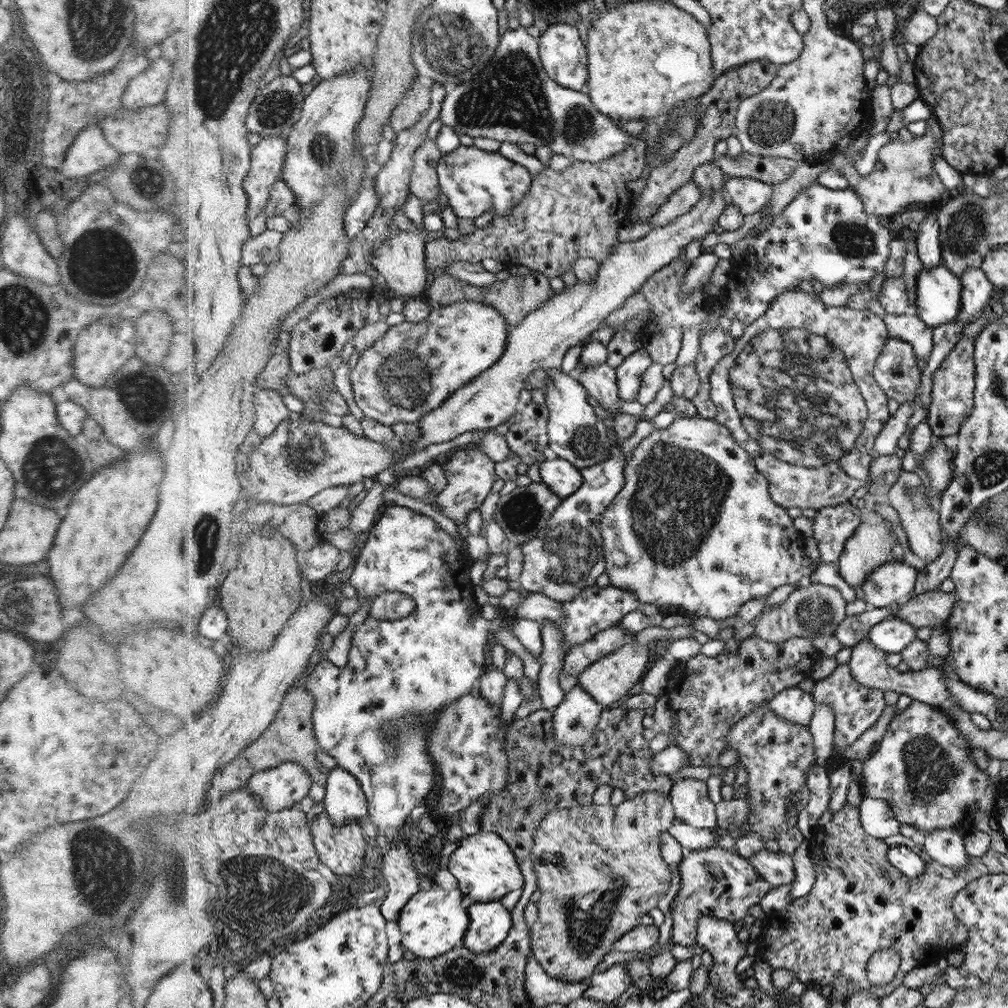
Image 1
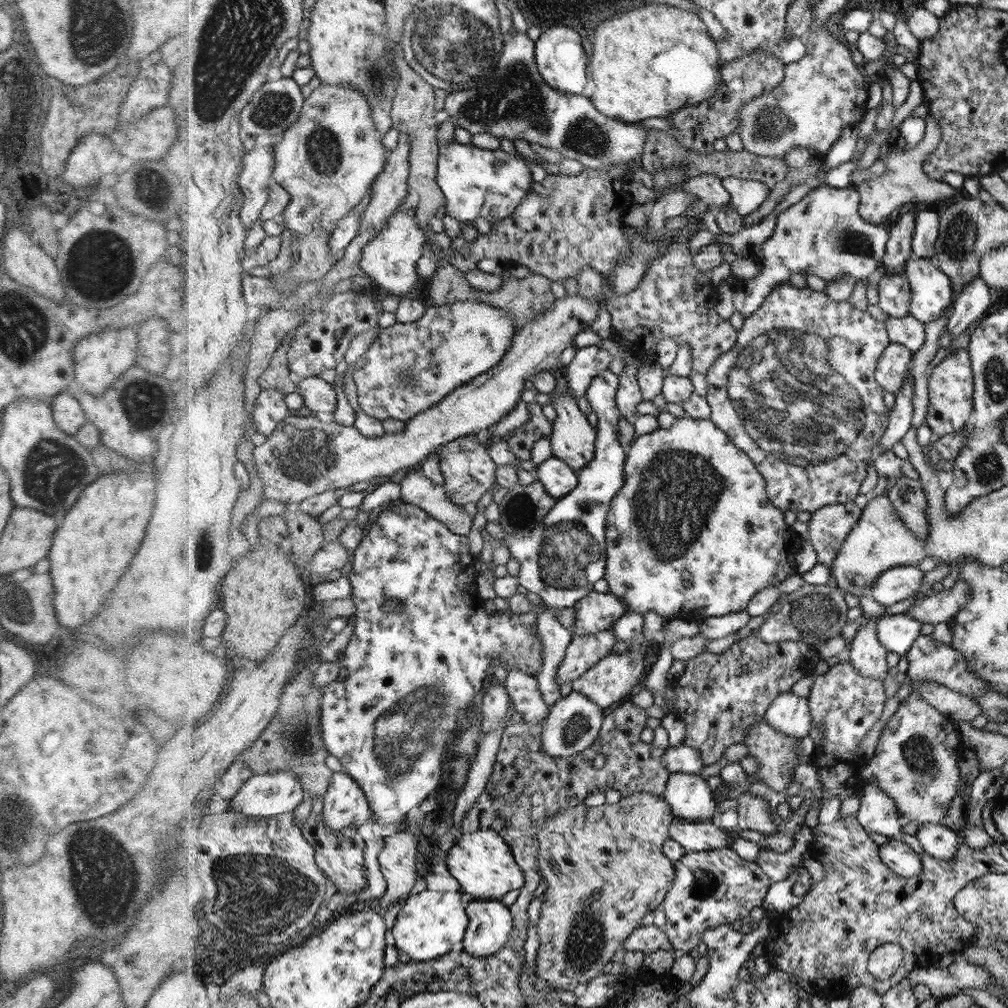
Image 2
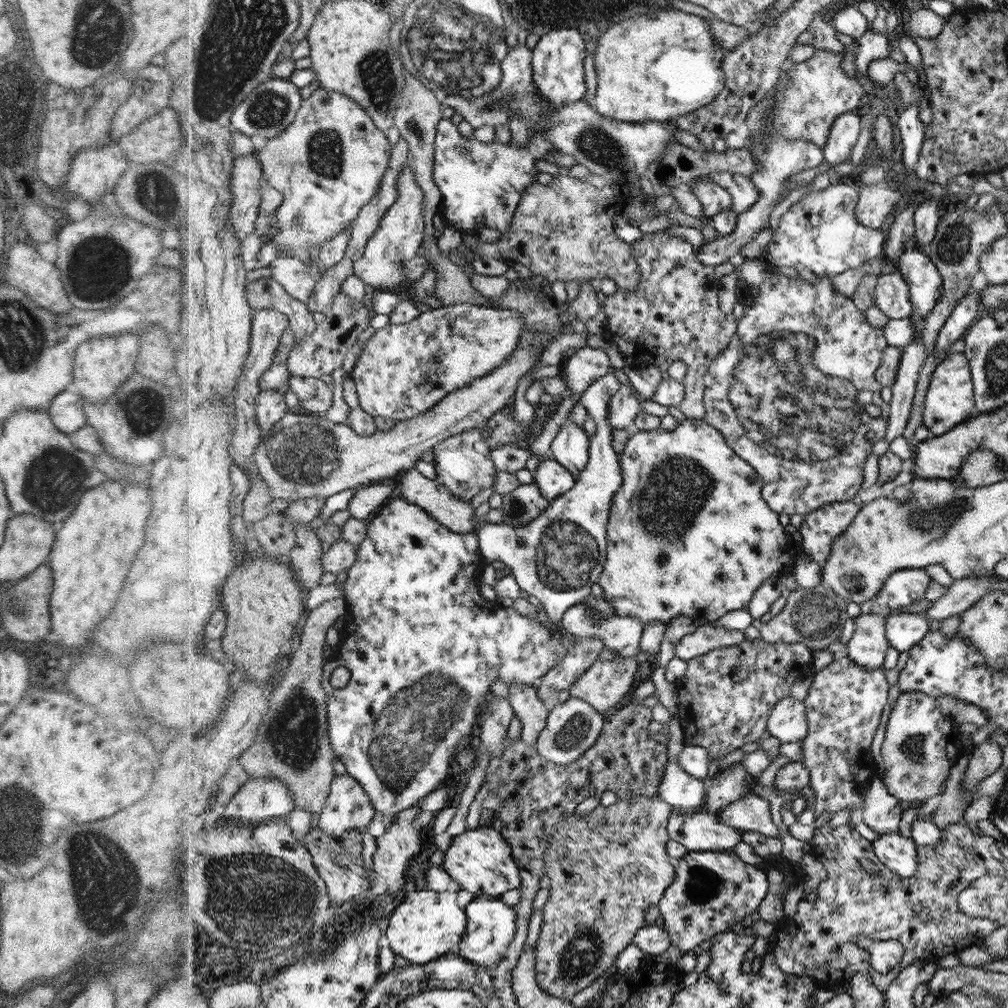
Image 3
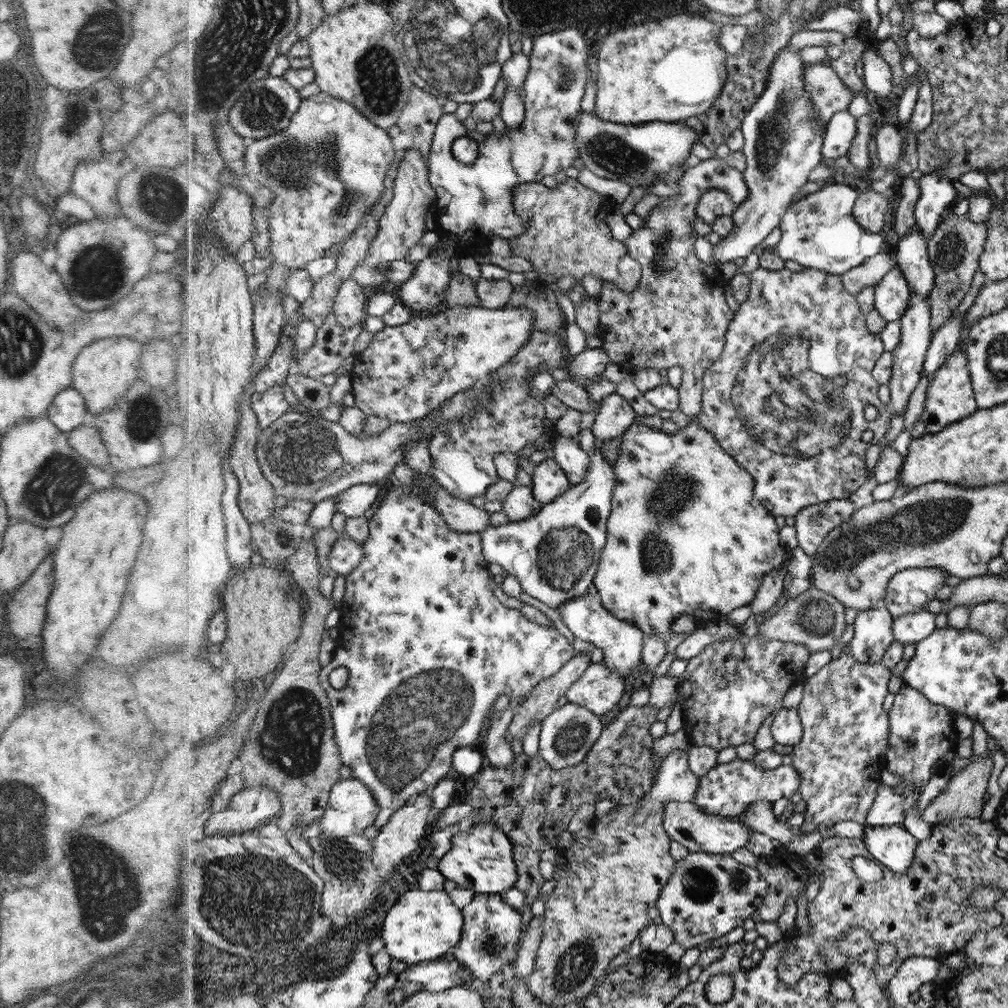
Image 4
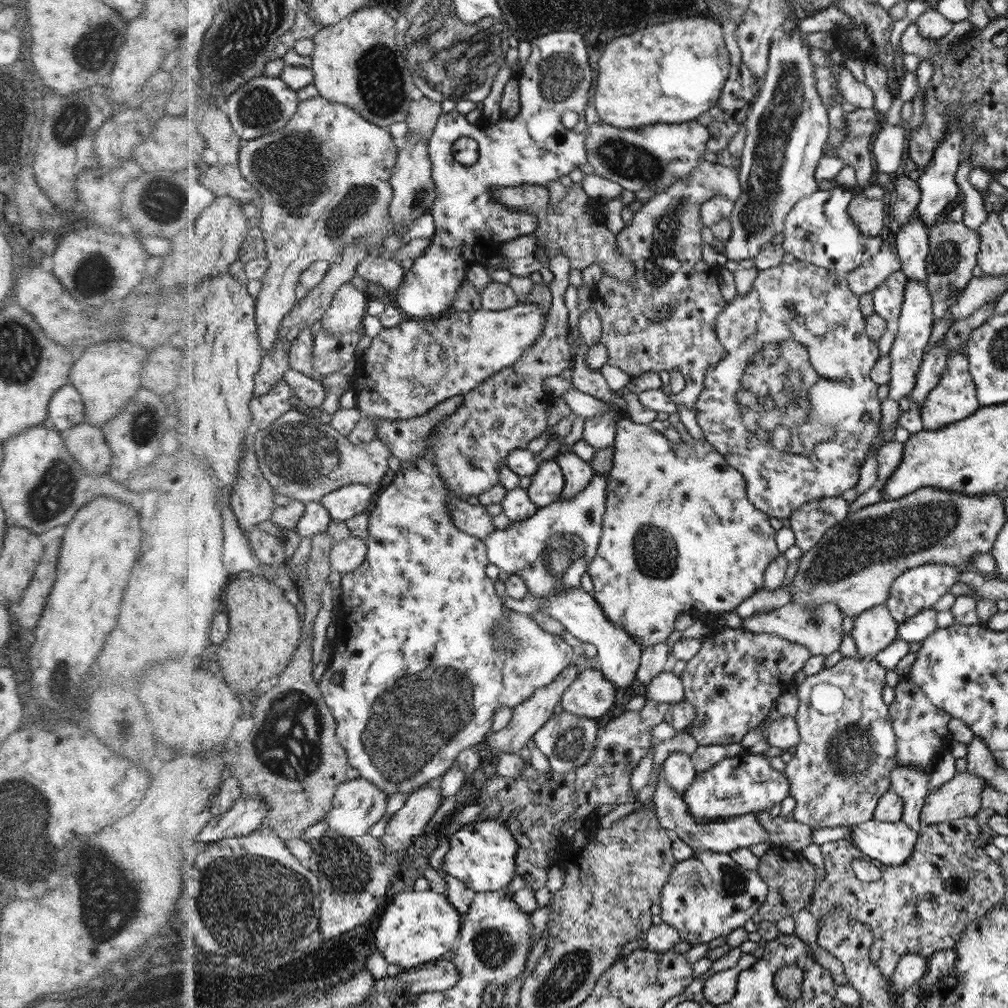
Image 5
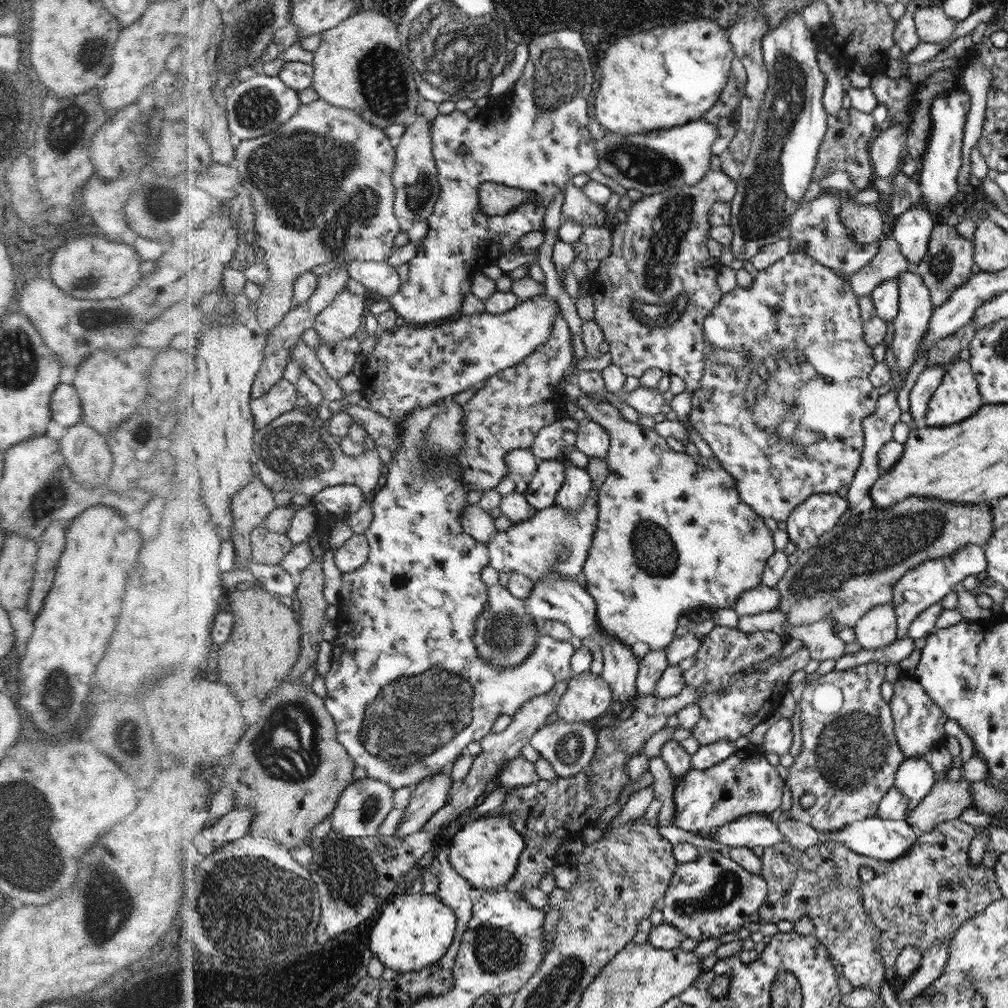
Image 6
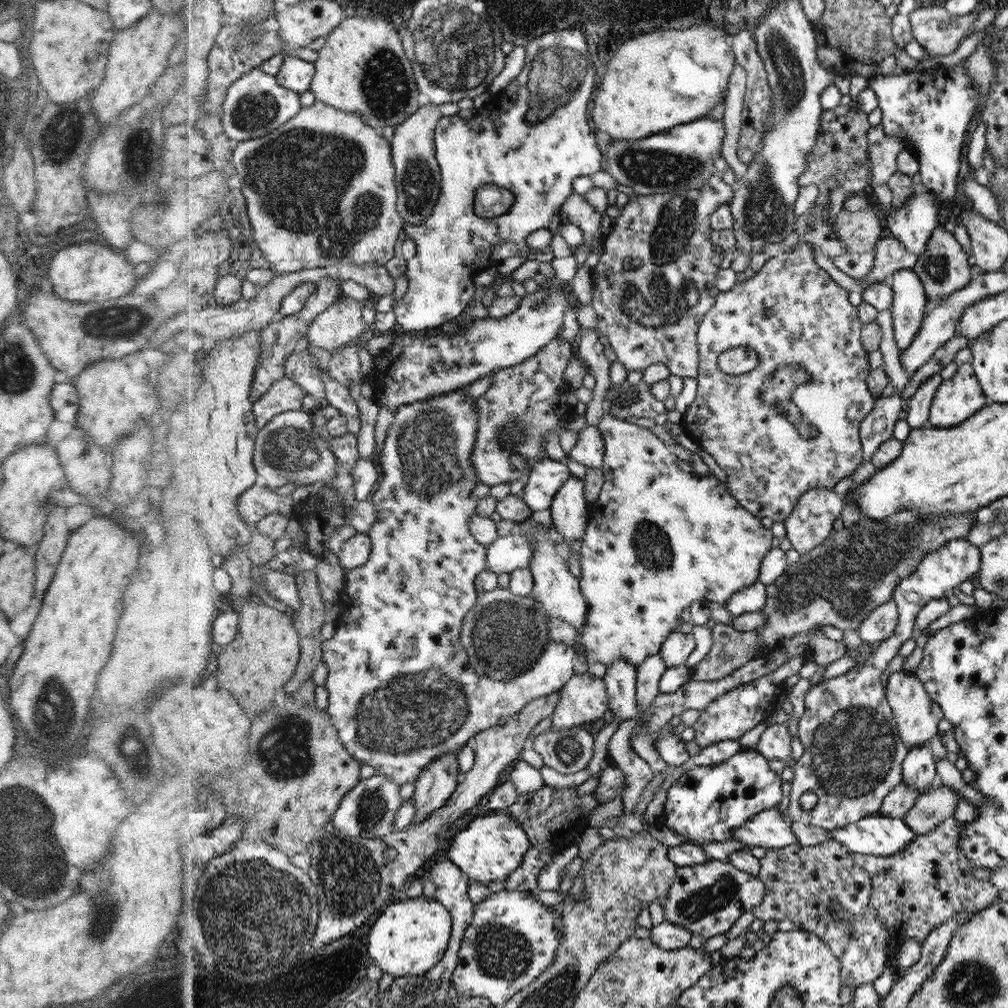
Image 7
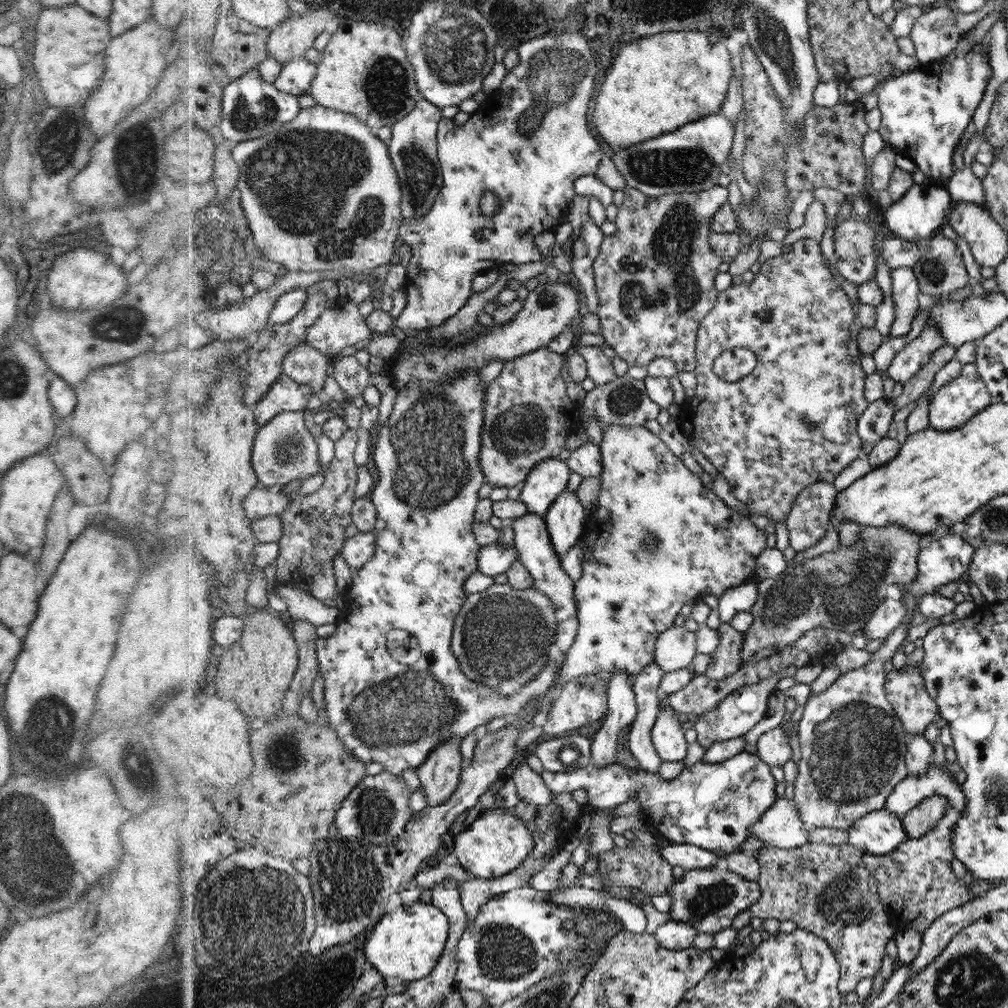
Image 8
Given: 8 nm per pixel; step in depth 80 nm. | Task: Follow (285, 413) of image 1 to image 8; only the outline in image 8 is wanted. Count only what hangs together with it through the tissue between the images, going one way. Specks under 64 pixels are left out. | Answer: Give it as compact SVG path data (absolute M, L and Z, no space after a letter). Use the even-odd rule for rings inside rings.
M284 374L266 398L254 408L260 427L284 412L308 411L310 398L316 394L314 390L314 387L300 384L294 378Z

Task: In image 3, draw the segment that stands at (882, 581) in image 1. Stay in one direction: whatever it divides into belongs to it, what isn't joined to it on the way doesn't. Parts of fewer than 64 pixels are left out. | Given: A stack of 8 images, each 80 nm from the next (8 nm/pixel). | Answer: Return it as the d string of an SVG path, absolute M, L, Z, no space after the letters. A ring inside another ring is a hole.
M904 568L893 572L880 589L878 596L892 613L898 613L912 602L925 598L931 578L925 569Z

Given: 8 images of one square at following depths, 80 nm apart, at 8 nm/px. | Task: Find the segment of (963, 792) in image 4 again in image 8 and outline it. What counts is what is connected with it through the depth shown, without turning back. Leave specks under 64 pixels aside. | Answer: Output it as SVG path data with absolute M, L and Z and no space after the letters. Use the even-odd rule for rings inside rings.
M936 794L924 799L919 807L912 808L912 811L901 819L909 839L916 839L928 834L928 831L936 826L938 820L944 818L948 805L950 804L945 796Z

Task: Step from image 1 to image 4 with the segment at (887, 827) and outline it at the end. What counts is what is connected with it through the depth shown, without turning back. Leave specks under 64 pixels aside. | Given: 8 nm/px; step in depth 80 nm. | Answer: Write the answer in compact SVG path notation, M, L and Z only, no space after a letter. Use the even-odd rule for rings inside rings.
M882 785L876 793L875 802L864 824L888 827L901 825L906 819L906 801L893 787Z

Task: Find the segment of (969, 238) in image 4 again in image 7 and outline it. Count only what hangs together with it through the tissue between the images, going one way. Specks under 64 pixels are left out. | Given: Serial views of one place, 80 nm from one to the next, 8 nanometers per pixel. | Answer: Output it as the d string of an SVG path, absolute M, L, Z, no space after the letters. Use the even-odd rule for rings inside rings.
M940 225L928 239L926 250L917 257L917 263L913 265L912 270L923 281L928 298L933 299L937 296L945 298L966 287L974 277L970 272L971 266L972 261L969 254L963 251L962 244L955 239L953 233L946 231L944 226Z

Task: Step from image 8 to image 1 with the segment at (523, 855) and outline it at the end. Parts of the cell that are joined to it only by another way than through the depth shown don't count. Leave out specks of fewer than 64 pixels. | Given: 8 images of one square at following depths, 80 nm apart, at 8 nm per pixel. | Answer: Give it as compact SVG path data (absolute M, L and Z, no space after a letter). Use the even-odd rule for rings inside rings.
M494 832L465 836L447 862L450 873L458 880L459 890L466 897L466 906L487 901L499 901L504 895L524 887L526 878L516 861L515 852Z

